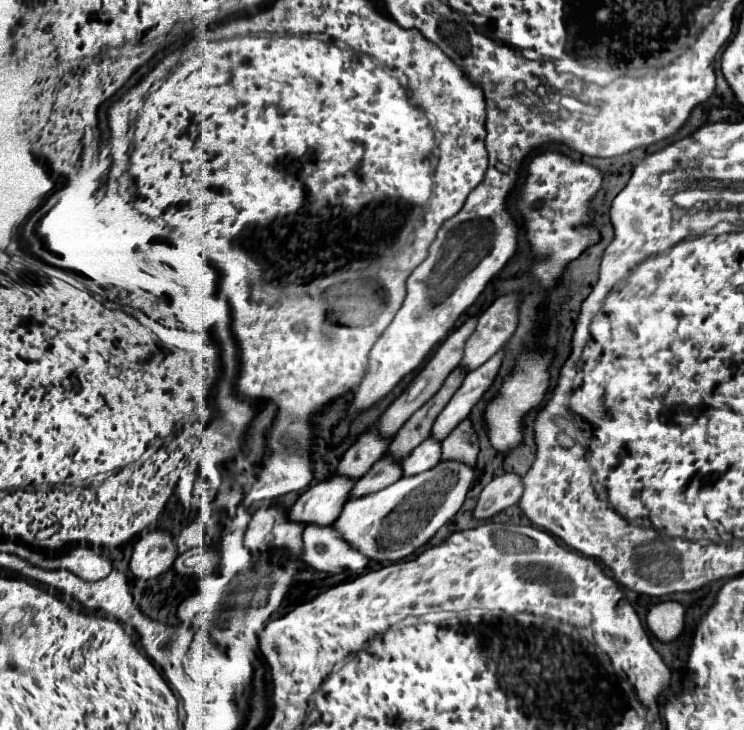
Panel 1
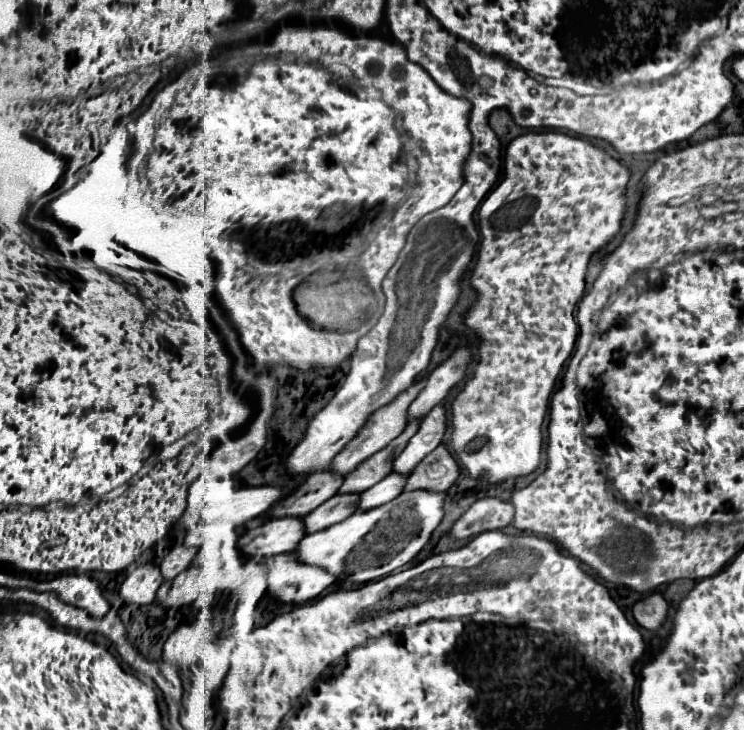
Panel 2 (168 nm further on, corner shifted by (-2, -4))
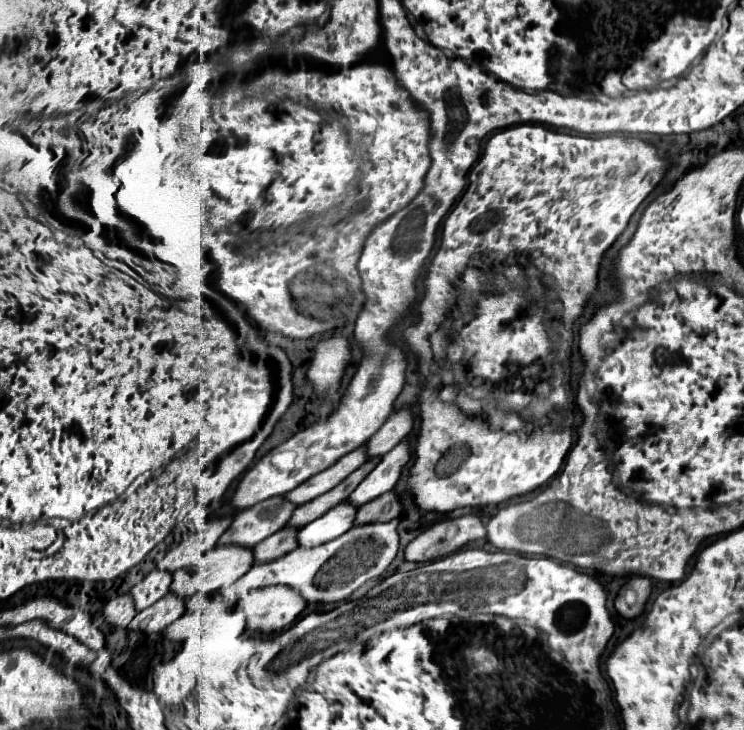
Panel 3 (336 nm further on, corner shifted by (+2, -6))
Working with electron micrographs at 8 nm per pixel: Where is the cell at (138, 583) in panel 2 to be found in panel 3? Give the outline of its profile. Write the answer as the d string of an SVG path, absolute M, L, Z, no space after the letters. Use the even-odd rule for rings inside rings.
M123 595L115 601L109 601L103 607L103 619L113 627L127 627L131 619L135 617L135 605L131 601L131 595Z

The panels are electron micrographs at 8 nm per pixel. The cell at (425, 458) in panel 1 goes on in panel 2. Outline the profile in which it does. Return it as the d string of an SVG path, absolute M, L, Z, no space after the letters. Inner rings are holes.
M391 473L391 475L387 475L383 481L379 481L377 485L373 485L371 489L361 493L359 509L373 509L373 507L379 507L379 505L399 497L399 493L405 491L409 477L411 477L411 473L397 473L397 475Z

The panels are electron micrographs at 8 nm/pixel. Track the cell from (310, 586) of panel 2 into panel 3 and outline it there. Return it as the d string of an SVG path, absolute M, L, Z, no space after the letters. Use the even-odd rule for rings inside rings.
M283 585L271 589L253 589L245 601L245 629L277 635L293 625L305 605L307 603L297 593L283 589Z

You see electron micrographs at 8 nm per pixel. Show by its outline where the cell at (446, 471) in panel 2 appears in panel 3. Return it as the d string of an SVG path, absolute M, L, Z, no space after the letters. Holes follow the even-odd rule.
M389 491L383 497L377 497L375 501L369 501L367 505L363 505L363 509L359 509L355 515L353 527L369 525L369 523L385 523L399 517L399 513L401 513L399 499L393 491Z

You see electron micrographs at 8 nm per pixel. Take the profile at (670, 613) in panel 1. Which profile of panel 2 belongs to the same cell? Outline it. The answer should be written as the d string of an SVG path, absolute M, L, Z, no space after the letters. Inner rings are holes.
M651 593L633 607L635 621L649 631L657 631L663 625L667 613L669 613L669 603L663 599L661 593Z

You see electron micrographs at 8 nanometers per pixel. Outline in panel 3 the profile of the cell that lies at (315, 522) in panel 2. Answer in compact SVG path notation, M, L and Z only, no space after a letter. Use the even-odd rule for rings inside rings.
M281 529L275 535L253 547L253 565L263 565L267 561L275 561L289 551L295 549L295 533L297 529Z

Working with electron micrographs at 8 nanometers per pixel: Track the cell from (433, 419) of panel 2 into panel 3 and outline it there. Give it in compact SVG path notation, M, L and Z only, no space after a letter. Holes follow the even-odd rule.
M411 437L393 447L387 455L383 455L379 465L359 483L359 487L347 497L347 501L355 509L359 509L361 505L373 501L375 497L391 491L401 475L401 469L409 461L409 451L411 451Z

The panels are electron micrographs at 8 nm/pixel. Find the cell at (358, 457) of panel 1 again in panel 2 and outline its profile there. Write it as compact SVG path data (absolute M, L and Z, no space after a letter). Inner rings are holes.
M331 467L323 473L313 473L307 477L305 483L301 483L291 495L281 499L271 511L271 517L283 517L283 515L305 515L323 505L327 499L337 495L341 483L345 483L345 475L335 473Z

